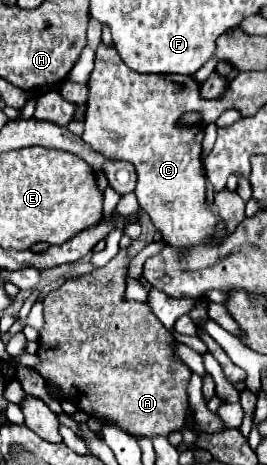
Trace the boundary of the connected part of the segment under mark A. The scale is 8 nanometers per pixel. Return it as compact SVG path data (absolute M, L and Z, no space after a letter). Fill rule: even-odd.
M120 249L120 253L102 269L94 269L92 273L88 275L82 275L78 279L70 279L66 281L60 289L52 291L46 295L44 299L44 327L40 329L40 339L38 339L38 357L40 357L40 363L36 367L32 367L34 371L38 371L44 381L48 381L64 401L70 401L74 403L80 411L92 415L94 419L100 419L102 423L108 423L108 425L114 425L118 429L122 429L124 433L132 435L132 437L168 437L168 433L172 431L183 431L183 438L188 446L194 444L196 440L196 434L186 428L184 423L186 421L186 411L188 411L188 393L186 393L186 387L188 387L188 381L190 381L190 375L192 371L182 363L182 361L176 361L174 357L174 345L176 345L176 339L172 337L170 331L164 329L164 325L160 325L160 321L156 321L156 315L152 313L152 309L146 305L146 303L138 303L138 301L130 301L126 299L126 275L128 275L128 265L130 265L130 257L126 253L126 249Z

